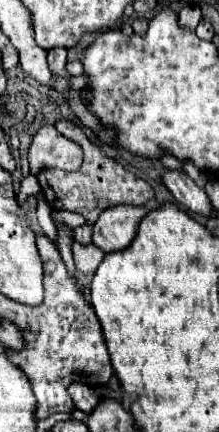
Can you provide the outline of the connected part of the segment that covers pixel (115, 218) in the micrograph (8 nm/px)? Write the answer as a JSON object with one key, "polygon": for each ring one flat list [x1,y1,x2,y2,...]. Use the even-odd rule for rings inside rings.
{"polygon":[[115,206,99,216,93,226,93,244,103,252,125,250,137,234,139,222,149,212,147,206]]}

